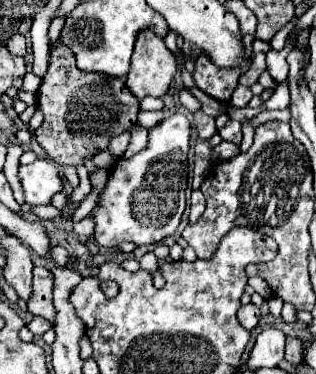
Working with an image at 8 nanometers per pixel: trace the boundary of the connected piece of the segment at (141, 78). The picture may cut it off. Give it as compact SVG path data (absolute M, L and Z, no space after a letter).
M144 29L136 39L126 87L138 99L148 95L162 97L166 95L176 71L178 63L174 53L164 45L162 37L152 33L152 29Z

